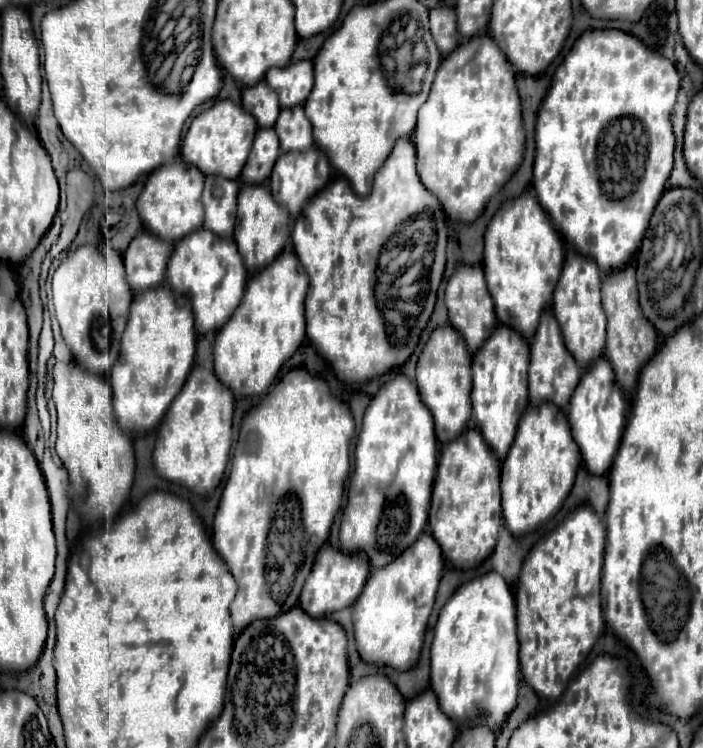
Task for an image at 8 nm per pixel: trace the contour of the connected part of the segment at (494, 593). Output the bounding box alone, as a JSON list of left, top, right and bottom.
[430,572,520,730]

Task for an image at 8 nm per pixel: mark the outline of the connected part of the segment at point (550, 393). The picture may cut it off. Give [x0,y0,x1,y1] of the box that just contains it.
[530,310,580,408]

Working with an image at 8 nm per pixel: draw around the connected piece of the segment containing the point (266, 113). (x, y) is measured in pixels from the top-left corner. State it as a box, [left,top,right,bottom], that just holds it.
[242,80,280,128]

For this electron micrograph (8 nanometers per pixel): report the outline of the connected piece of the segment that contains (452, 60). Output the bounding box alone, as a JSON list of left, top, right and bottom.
[412,34,524,222]

